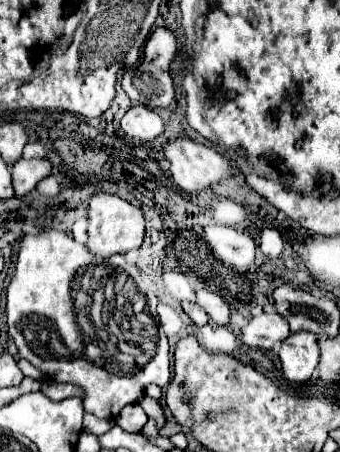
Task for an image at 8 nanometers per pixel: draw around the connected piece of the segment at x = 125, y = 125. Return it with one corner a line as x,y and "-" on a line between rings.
135,105
131,107
125,117
121,119
121,129
139,141
153,141
159,135
163,135
165,127
163,127
163,119
149,109
147,105

